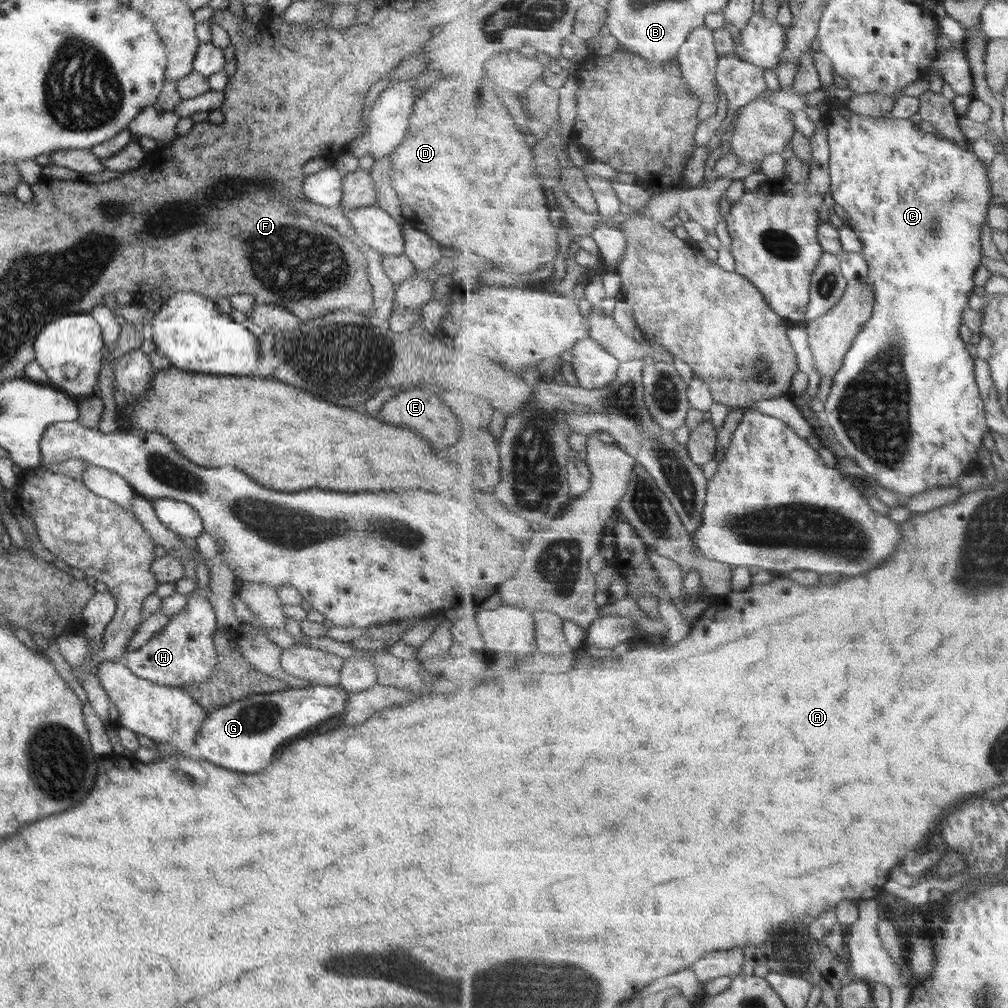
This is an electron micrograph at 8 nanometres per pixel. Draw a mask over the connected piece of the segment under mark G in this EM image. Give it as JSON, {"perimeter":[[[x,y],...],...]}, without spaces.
{"perimeter":[[[309,685],[272,693],[259,693],[207,711],[193,742],[193,755],[215,766],[243,774],[268,768],[277,748],[303,730],[321,724],[345,710],[348,693],[341,687]]]}

